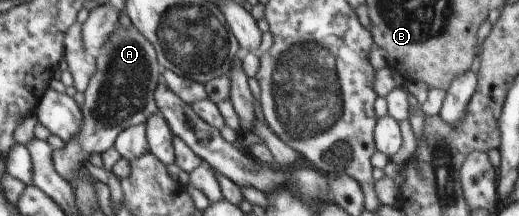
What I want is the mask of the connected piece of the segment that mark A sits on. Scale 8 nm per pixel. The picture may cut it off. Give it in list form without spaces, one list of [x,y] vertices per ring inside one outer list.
[[[120,24],[110,39],[102,45],[96,57],[96,73],[92,75],[88,88],[84,91],[86,99],[82,105],[83,121],[76,137],[65,143],[62,149],[53,152],[53,165],[64,179],[76,177],[84,169],[84,161],[92,155],[101,155],[116,142],[116,137],[124,129],[146,124],[148,117],[159,113],[155,103],[155,92],[162,82],[162,68],[157,61],[152,43],[134,27],[124,29]]]

